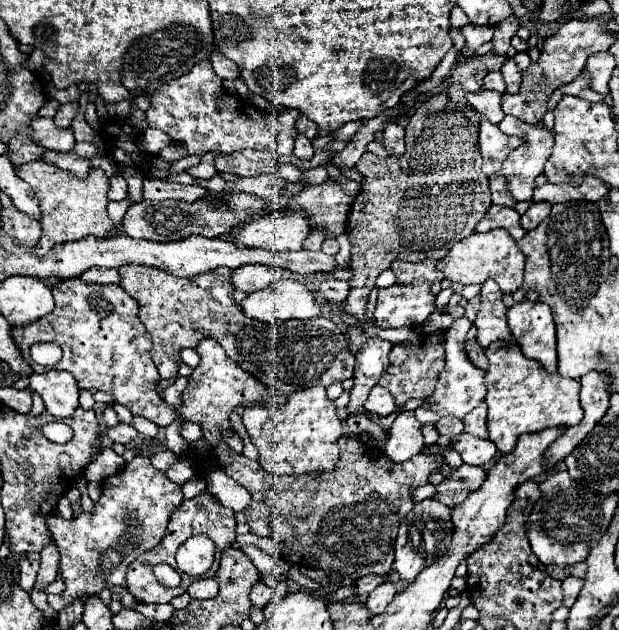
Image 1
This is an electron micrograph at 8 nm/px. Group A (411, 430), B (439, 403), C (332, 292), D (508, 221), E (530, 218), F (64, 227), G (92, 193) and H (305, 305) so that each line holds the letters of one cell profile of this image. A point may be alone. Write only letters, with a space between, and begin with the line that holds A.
A
B
C
D
E
F G
H

